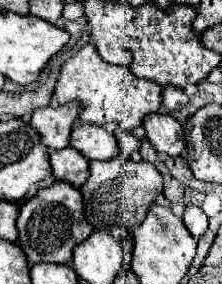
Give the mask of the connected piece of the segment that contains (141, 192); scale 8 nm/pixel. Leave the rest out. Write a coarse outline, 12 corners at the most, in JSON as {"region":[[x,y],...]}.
{"region":[[91,161],[81,187],[95,229],[133,229],[163,191],[153,163]]}

